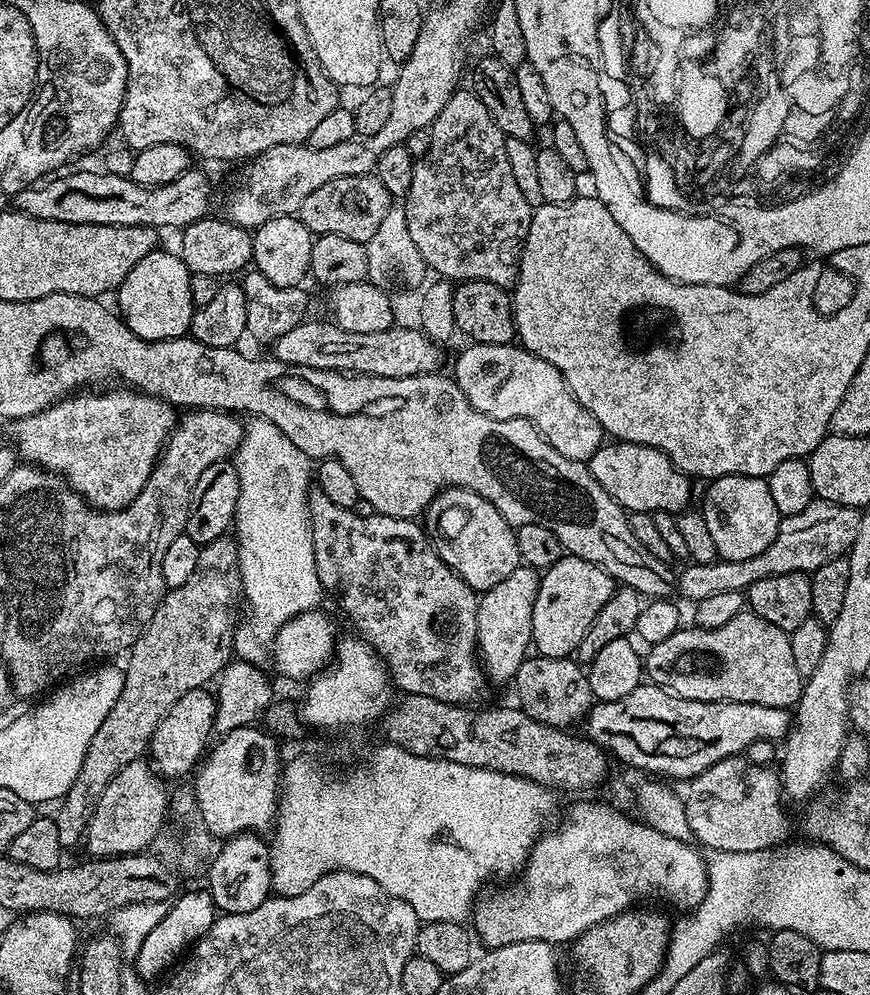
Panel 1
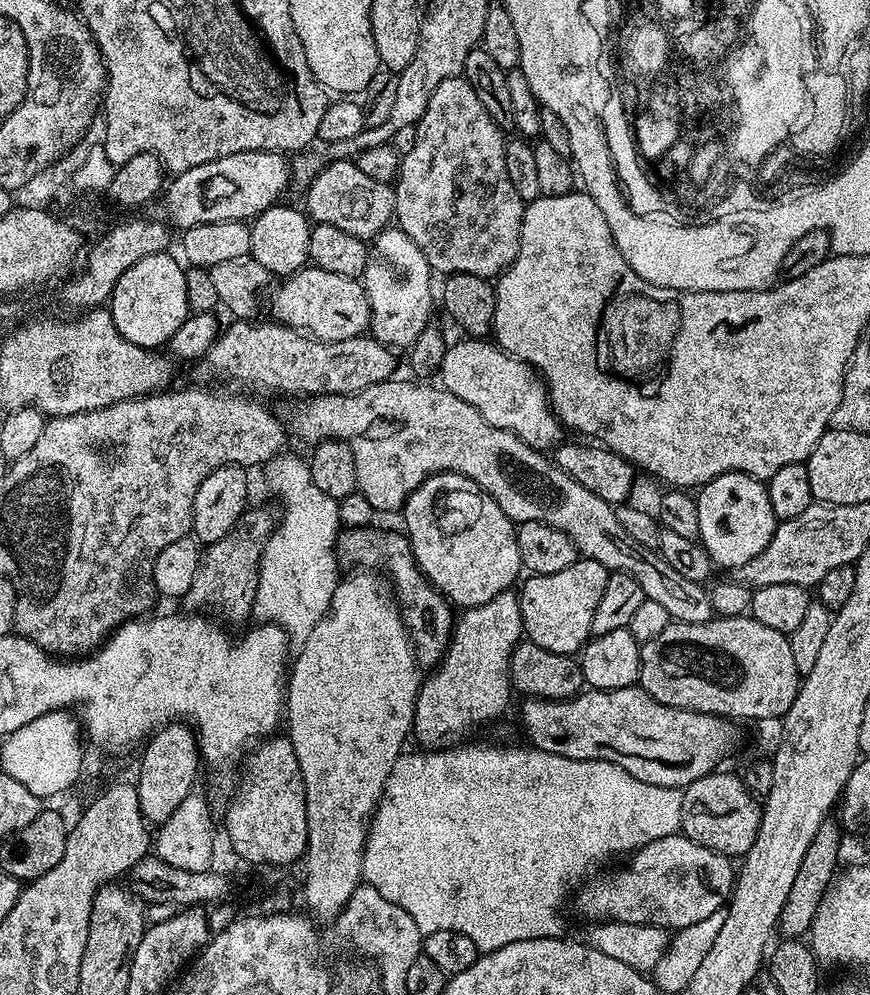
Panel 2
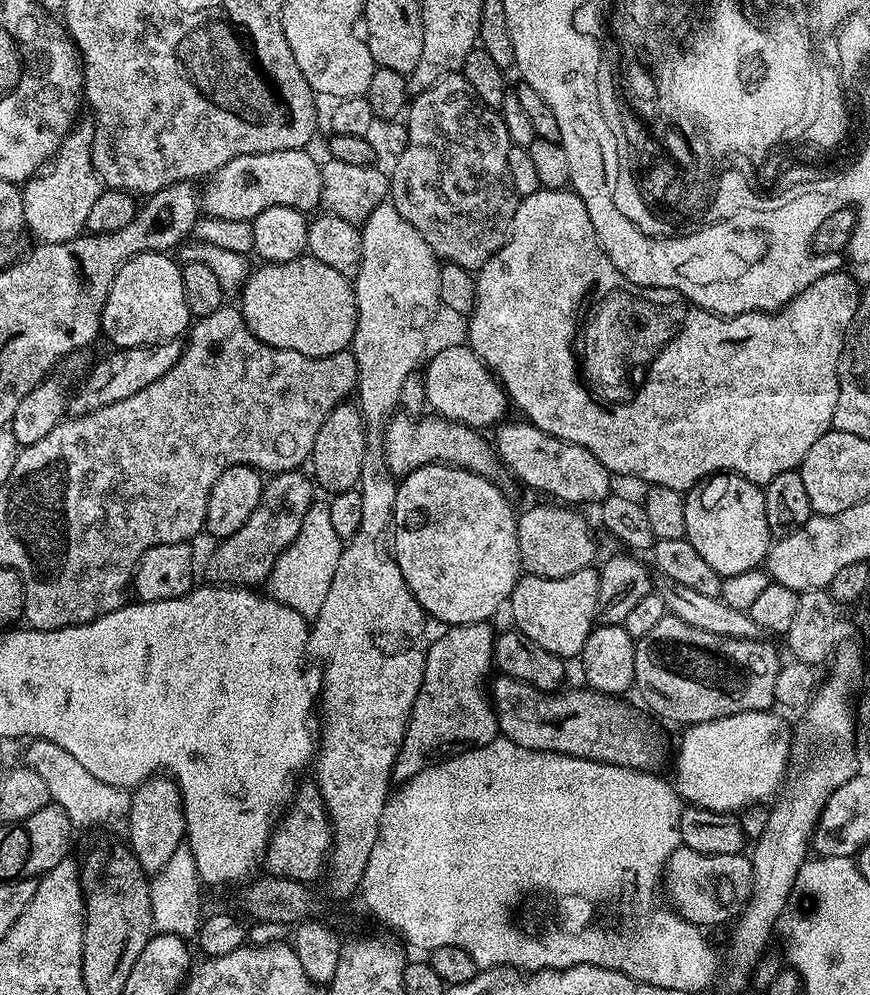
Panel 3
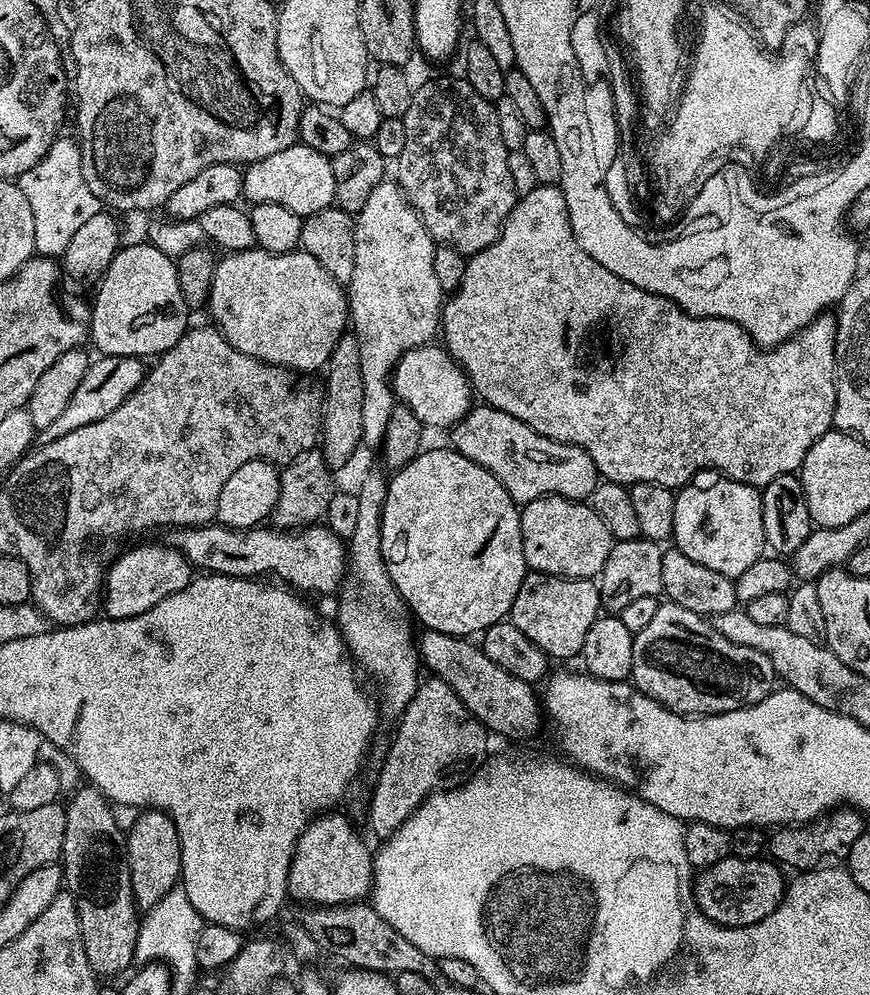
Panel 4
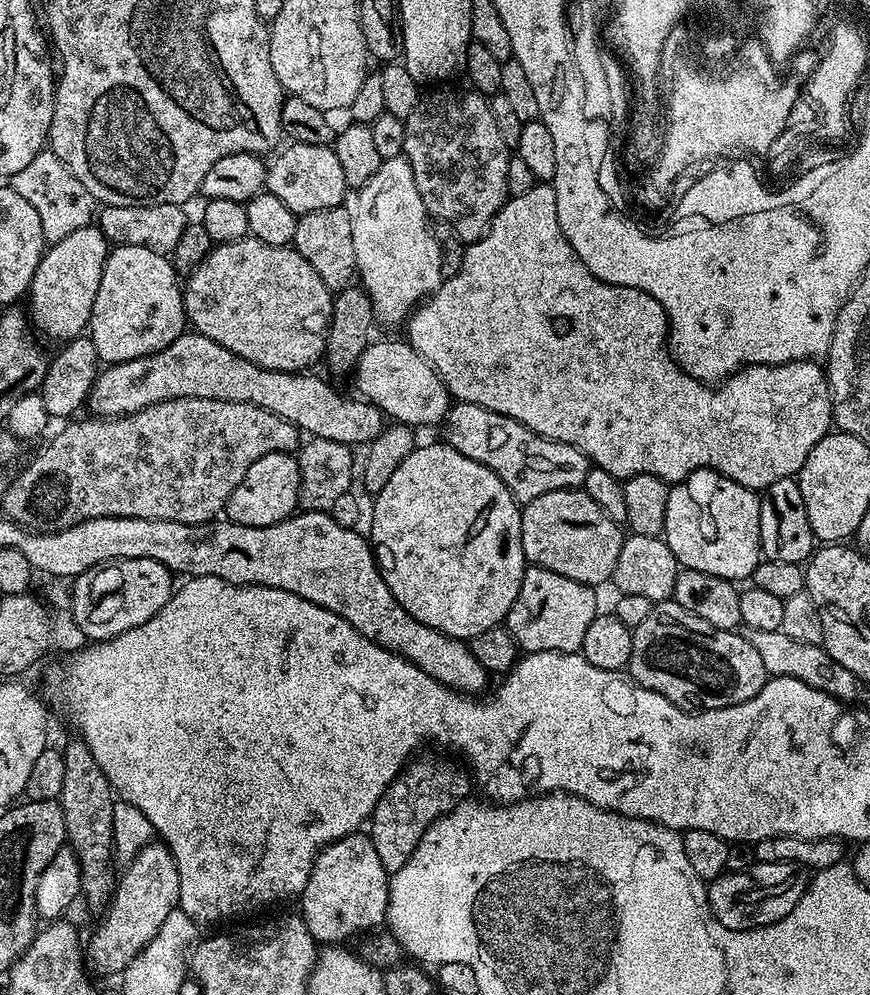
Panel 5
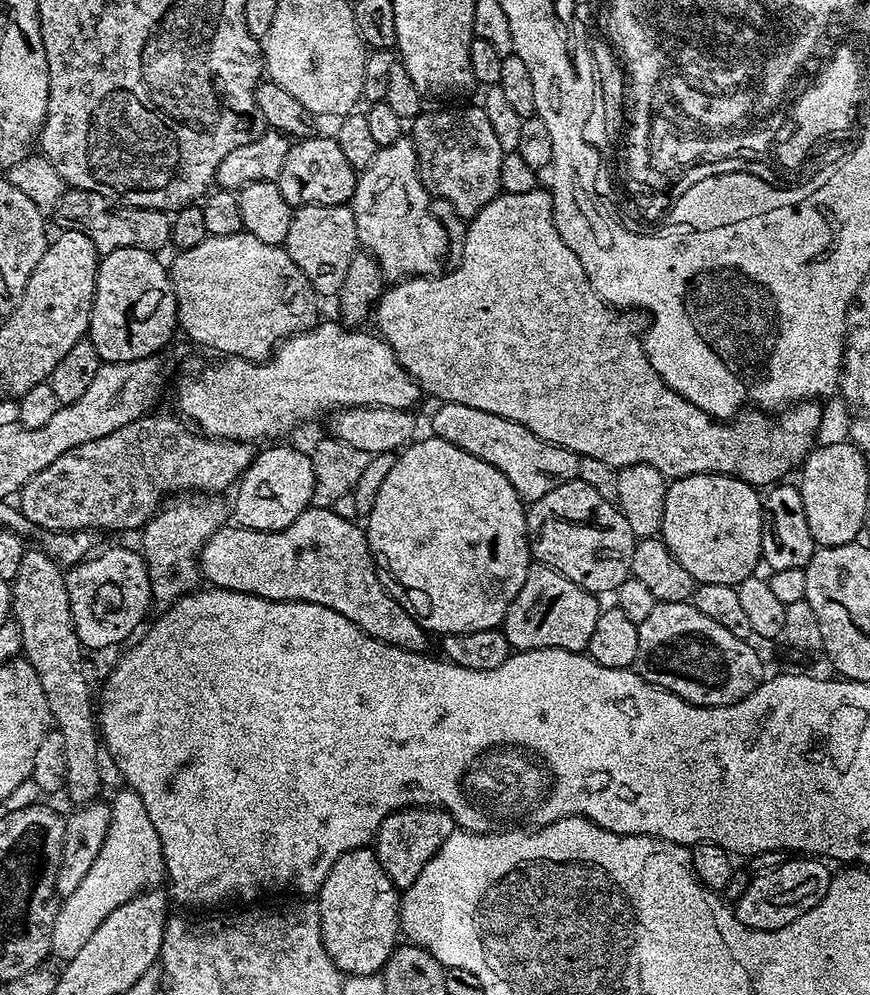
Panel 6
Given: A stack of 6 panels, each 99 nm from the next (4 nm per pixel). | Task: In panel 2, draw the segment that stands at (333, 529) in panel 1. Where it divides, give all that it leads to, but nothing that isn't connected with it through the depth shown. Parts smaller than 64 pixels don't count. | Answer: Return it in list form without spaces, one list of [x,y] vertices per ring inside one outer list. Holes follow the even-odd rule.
[[[376,526],[345,527],[336,537],[336,558],[341,565],[356,564],[352,566],[360,570],[375,570],[387,577],[394,599],[400,605],[400,616],[404,620],[404,625],[408,627],[408,636],[412,639],[417,664],[424,670],[435,669],[444,657],[444,651],[448,649],[452,638],[454,608],[422,574],[422,570],[416,564],[407,535],[400,530],[379,532]]]

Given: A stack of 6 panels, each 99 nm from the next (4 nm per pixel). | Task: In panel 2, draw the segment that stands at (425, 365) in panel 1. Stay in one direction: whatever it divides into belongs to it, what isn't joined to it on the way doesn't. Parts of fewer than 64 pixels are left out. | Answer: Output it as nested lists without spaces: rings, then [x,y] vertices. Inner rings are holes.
[[[237,319],[231,323],[221,331],[214,346],[210,346],[206,364],[218,375],[240,384],[253,384],[268,392],[289,392],[292,398],[351,396],[353,392],[393,379],[395,373],[392,371],[396,368],[397,353],[368,334],[342,342],[326,342],[285,324],[256,324],[252,320]]]

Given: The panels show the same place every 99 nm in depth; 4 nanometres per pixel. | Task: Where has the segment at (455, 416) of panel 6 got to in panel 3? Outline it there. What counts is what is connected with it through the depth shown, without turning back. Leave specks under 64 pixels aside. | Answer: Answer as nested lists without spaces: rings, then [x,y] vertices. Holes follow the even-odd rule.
[[[504,422],[495,429],[494,447],[501,465],[508,468],[528,488],[536,492],[545,492],[545,497],[568,506],[598,506],[613,491],[613,473],[609,472],[590,450],[578,446],[574,442],[566,442],[562,438],[554,438],[541,428],[527,422],[508,424]]]

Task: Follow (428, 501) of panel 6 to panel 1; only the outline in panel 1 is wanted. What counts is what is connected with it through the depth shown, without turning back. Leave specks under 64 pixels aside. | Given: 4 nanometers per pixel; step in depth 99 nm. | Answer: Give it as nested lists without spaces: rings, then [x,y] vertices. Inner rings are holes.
[[[445,488],[444,491],[436,495],[432,500],[432,505],[426,509],[427,515],[436,516],[436,536],[434,532],[434,543],[436,545],[436,553],[446,562],[446,566],[450,566],[450,570],[458,573],[464,581],[474,589],[477,594],[482,594],[486,590],[490,590],[490,586],[498,586],[498,582],[502,582],[502,578],[506,578],[509,574],[514,574],[516,568],[521,567],[520,555],[518,554],[518,542],[516,541],[516,533],[513,525],[506,522],[506,518],[502,518],[502,514],[498,514],[498,510],[486,498],[482,498],[478,494],[474,494],[468,488]]]

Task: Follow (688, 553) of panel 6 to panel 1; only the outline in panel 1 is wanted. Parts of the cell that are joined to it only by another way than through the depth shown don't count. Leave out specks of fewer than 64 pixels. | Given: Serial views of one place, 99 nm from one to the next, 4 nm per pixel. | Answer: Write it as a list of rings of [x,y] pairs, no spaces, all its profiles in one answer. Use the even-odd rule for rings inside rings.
[[[719,476],[707,488],[702,511],[719,559],[742,562],[742,558],[762,554],[762,550],[774,542],[782,517],[778,506],[774,506],[767,479],[759,476]]]

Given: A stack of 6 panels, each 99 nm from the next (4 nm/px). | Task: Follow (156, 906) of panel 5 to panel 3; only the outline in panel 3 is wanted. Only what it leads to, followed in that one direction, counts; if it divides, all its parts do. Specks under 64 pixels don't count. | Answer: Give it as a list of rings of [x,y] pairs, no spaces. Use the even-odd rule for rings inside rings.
[[[168,778],[145,780],[132,792],[132,805],[128,808],[126,825],[128,837],[126,843],[131,848],[138,866],[145,874],[155,874],[166,866],[174,852],[185,843],[184,807],[180,792],[175,783]]]

